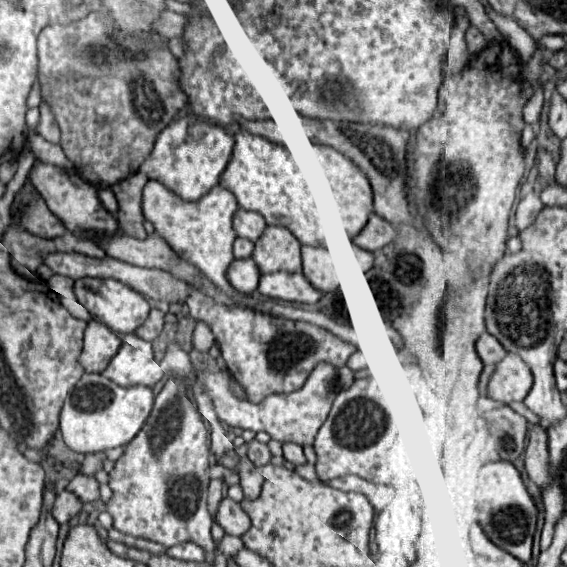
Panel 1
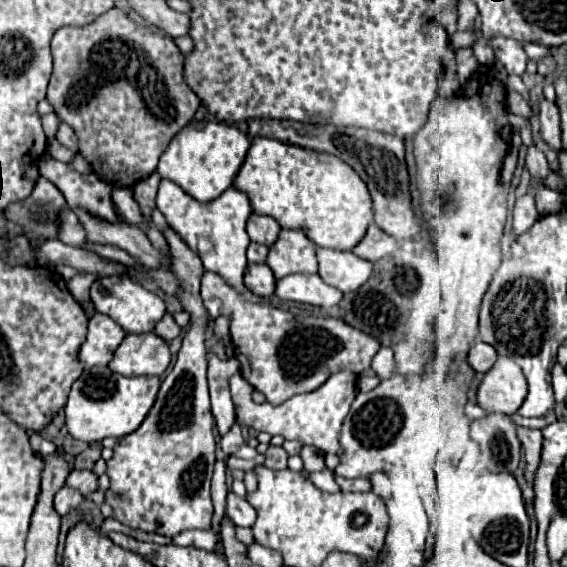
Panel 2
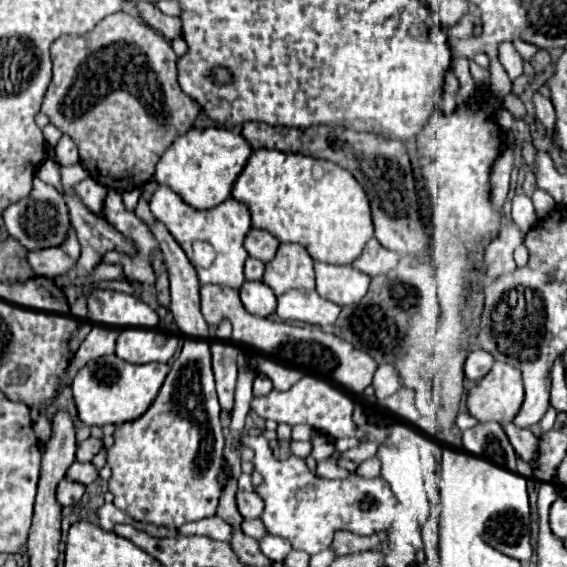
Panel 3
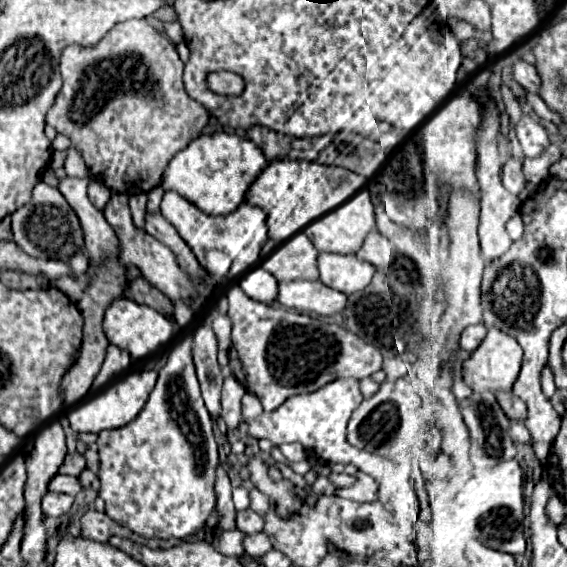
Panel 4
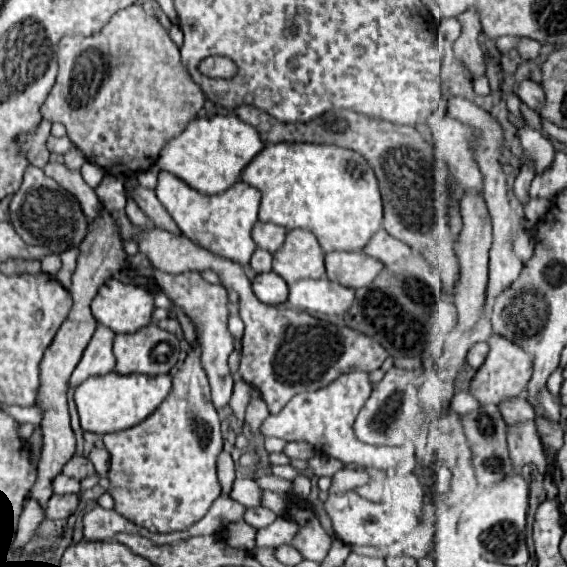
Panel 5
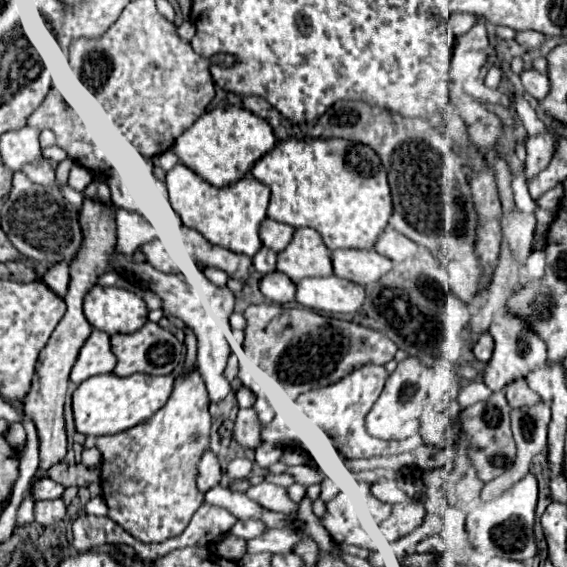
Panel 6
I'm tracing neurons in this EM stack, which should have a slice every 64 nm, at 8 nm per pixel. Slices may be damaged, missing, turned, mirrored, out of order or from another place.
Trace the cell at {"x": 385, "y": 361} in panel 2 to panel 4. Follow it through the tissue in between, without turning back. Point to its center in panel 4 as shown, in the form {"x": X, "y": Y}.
{"x": 395, "y": 369}

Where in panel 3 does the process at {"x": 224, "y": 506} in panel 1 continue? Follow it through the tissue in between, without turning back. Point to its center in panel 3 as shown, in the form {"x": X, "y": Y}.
{"x": 250, "y": 507}

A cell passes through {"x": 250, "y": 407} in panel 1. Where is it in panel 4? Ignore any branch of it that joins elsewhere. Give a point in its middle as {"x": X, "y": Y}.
{"x": 319, "y": 422}

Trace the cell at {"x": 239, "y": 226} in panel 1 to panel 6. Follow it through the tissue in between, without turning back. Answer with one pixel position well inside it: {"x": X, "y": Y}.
{"x": 276, "y": 236}

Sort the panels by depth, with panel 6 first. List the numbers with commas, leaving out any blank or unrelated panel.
6, 5, 4, 3, 2, 1

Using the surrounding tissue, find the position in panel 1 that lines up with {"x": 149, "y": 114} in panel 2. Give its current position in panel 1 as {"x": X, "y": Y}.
{"x": 136, "y": 112}

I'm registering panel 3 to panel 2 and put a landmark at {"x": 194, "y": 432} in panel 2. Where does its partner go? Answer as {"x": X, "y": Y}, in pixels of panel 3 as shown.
{"x": 198, "y": 422}

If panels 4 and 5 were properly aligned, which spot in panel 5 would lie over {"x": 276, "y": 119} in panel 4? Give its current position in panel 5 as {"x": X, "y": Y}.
{"x": 269, "y": 102}

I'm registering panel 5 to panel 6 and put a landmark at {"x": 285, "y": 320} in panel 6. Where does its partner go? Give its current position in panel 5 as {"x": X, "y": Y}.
{"x": 281, "y": 323}

